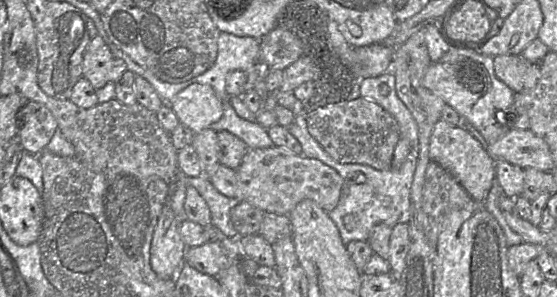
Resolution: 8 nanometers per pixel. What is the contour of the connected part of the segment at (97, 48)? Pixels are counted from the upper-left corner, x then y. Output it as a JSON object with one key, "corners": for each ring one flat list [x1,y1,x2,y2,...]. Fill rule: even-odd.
{"corners":[[101,36,91,39,83,55,82,74,96,90,110,82,113,59,109,46]]}

